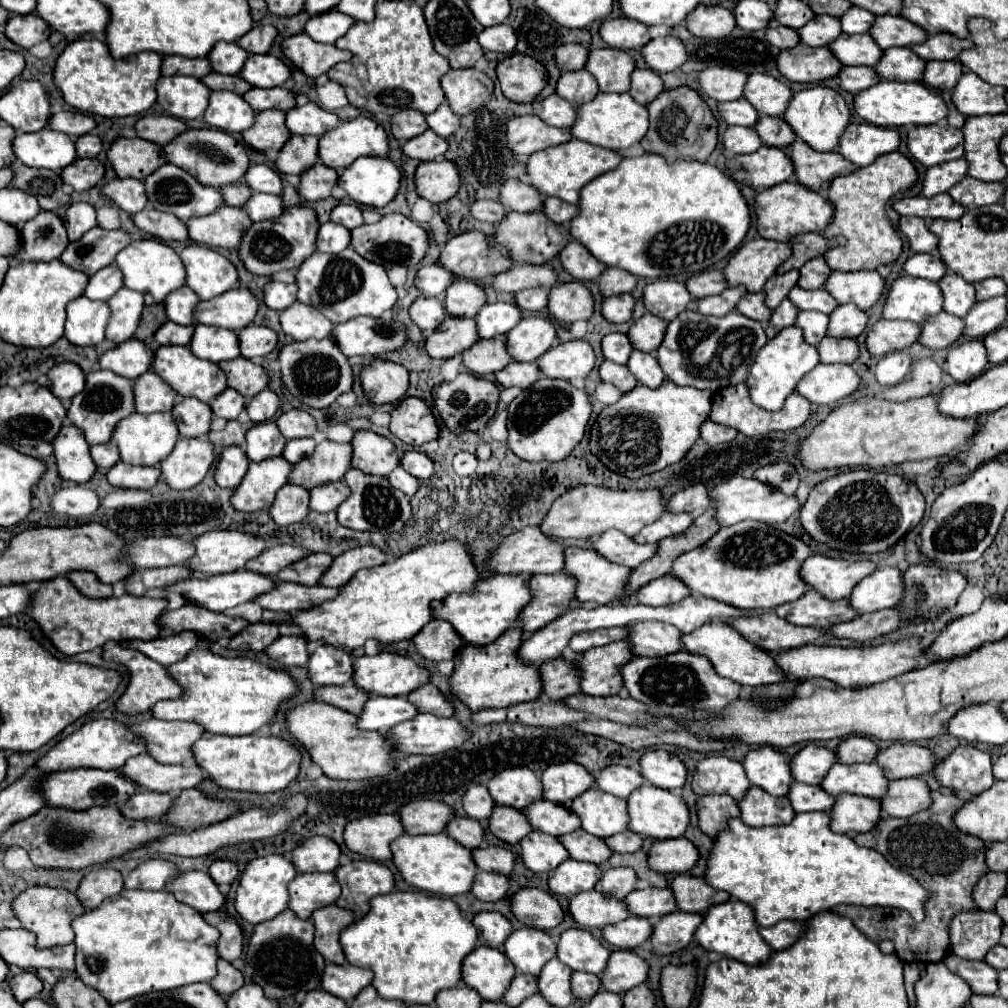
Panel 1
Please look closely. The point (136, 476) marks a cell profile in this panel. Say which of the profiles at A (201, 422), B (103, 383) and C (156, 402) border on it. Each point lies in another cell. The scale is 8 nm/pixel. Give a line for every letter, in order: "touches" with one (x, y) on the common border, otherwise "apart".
A: apart
B: apart
C: apart

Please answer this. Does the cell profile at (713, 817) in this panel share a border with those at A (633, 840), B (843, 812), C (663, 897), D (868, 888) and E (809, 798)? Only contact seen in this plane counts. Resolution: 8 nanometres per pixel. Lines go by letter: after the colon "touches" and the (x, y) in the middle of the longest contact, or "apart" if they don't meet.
A: apart
B: apart
C: apart
D: touches (724, 825)
E: apart

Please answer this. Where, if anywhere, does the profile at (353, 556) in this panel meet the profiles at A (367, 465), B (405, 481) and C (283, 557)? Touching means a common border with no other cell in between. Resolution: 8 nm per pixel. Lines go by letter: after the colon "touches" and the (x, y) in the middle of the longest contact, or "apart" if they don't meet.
A: apart
B: apart
C: apart

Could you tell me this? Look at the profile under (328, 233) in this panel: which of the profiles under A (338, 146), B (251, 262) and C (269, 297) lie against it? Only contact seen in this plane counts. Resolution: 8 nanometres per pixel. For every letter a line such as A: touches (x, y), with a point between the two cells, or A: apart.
A: apart
B: touches (315, 237)
C: apart

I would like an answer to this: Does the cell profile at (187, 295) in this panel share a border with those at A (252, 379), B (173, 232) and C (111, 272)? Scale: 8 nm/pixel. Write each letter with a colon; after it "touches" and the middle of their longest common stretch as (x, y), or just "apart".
A: apart
B: apart
C: apart

